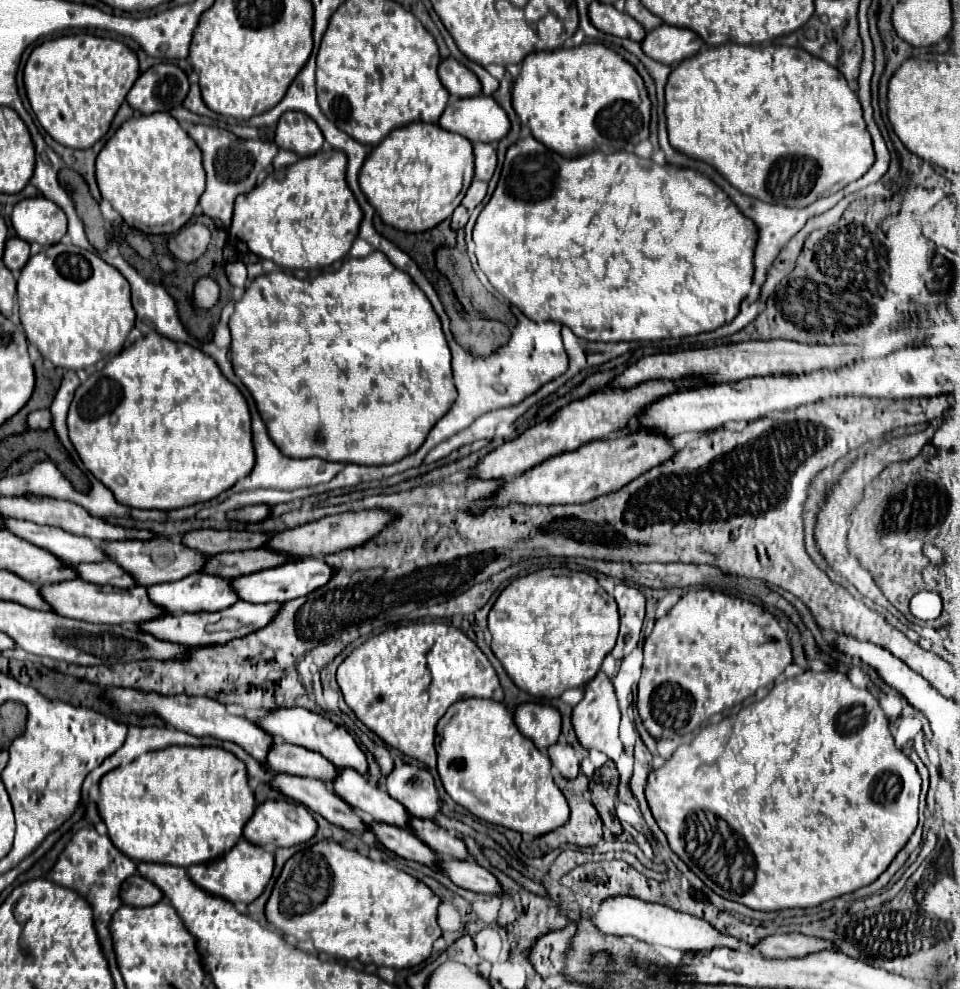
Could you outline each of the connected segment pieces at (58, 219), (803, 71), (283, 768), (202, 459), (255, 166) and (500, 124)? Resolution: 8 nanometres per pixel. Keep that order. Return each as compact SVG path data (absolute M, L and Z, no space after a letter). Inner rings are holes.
M25 198L13 206L11 226L25 242L53 246L67 234L65 212L47 198Z
M721 44L713 48L703 48L695 56L679 62L677 68L671 70L667 84L665 84L665 120L667 120L667 134L669 134L669 144L683 152L685 156L693 160L703 160L711 164L723 178L733 184L741 194L753 196L757 200L769 202L769 204L781 204L787 208L795 206L809 206L823 194L825 190L833 188L841 180L845 184L861 178L865 170L873 164L875 152L873 152L873 142L871 136L865 128L865 120L861 114L861 104L857 102L857 94L847 86L845 78L837 74L837 68L829 66L827 62L821 62L821 58L801 50L801 48L789 48L789 46L773 46L773 44L757 44L757 46L747 46L747 44Z
M273 742L267 754L267 762L277 772L321 778L323 782L331 782L335 776L335 766L325 760L321 754L307 750L303 746L293 746L285 742Z
M149 332L147 336L141 336L139 340L135 340L127 348L123 348L117 356L113 356L105 364L103 370L95 370L93 374L89 374L89 378L85 382L79 384L79 388L75 390L73 402L69 406L69 412L67 412L67 432L69 432L69 440L75 446L81 462L85 464L85 468L113 492L113 496L119 504L127 504L131 508L173 510L173 508L193 506L193 504L211 500L211 498L219 496L221 492L225 492L227 488L231 488L237 480L245 478L253 470L253 462L255 462L255 450L253 450L253 440L251 440L251 416L249 416L247 402L245 402L243 394L237 390L237 386L231 384L221 374L219 366L215 364L215 360L211 356L207 356L205 352L201 352L199 348L195 348L191 344L173 342L157 332Z
M191 126L187 134L197 142L201 154L203 154L203 168L207 174L207 188L199 200L199 206L203 208L203 214L211 218L219 218L225 226L229 226L229 216L233 214L233 202L237 194L249 192L255 182L259 172L263 172L273 158L277 156L277 146L275 142L265 142L265 140L245 140L241 142L235 138L231 132L221 130L217 126ZM243 144L239 150L237 146Z
M491 96L451 98L439 118L443 130L465 136L469 142L499 142L509 132L507 114Z

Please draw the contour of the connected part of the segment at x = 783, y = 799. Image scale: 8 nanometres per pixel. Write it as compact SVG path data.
M807 670L795 678L775 684L763 700L741 708L735 716L733 714L725 716L719 724L705 726L689 744L681 744L661 768L655 768L649 774L645 786L645 798L657 826L665 832L671 850L713 892L717 892L725 900L745 904L753 910L771 912L785 908L813 908L827 900L855 892L877 880L879 874L887 870L895 854L907 844L907 840L917 828L919 790L921 790L921 776L915 764L909 760L909 756L895 746L895 740L889 732L889 720L885 718L879 700L869 690L853 686L847 674L843 672Z

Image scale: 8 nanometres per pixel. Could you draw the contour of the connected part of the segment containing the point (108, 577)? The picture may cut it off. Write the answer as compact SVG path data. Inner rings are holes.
M81 562L75 564L73 570L77 570L77 576L85 582L93 582L93 584L109 584L109 586L117 586L117 588L129 588L129 584L133 584L133 578L129 578L129 574L125 574L125 570L121 570L119 566L113 566L113 562Z

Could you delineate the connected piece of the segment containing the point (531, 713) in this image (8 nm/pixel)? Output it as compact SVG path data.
M525 702L515 708L515 724L519 732L543 750L559 740L561 714L557 708L537 702Z

